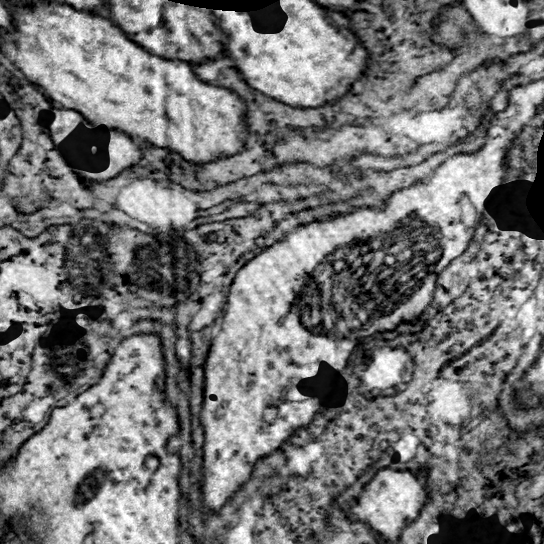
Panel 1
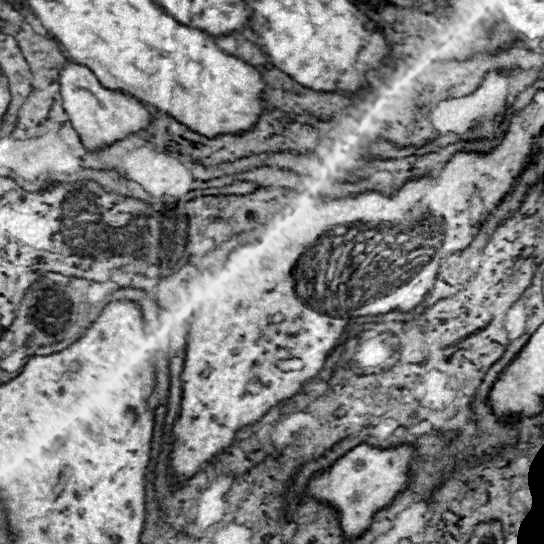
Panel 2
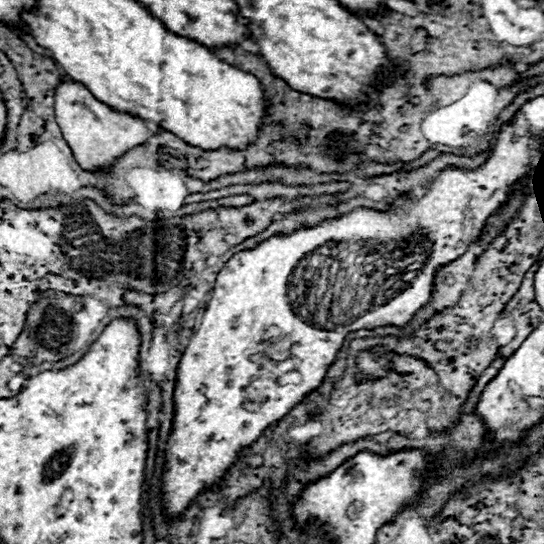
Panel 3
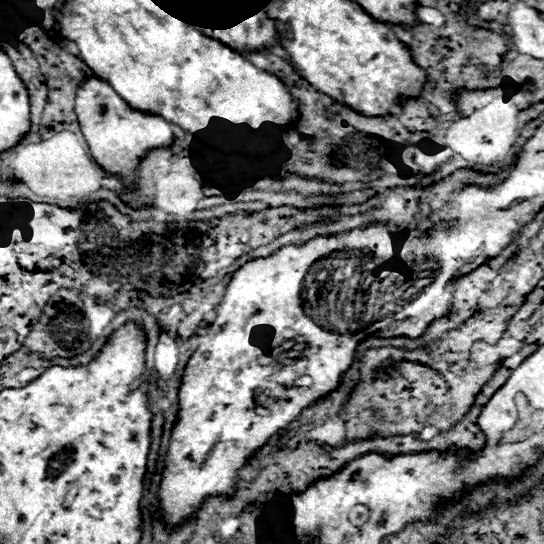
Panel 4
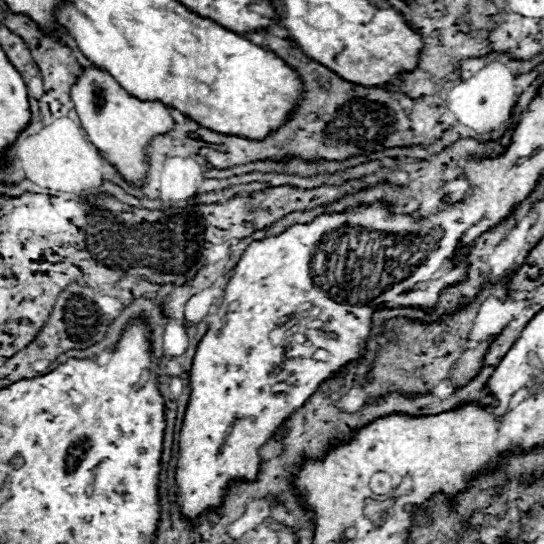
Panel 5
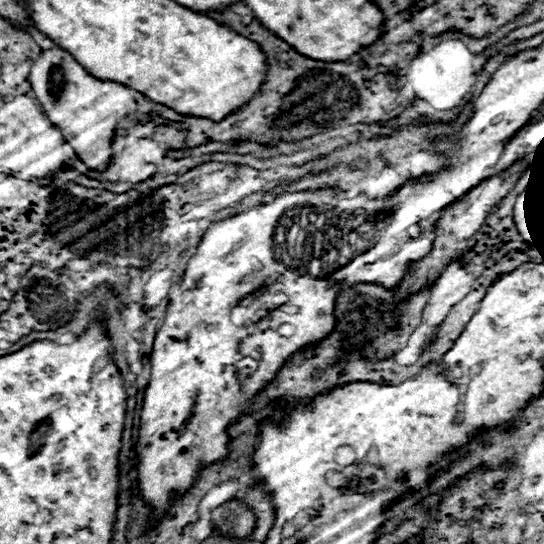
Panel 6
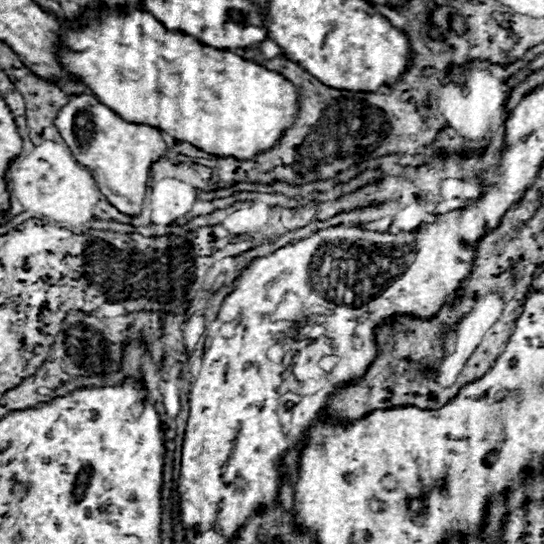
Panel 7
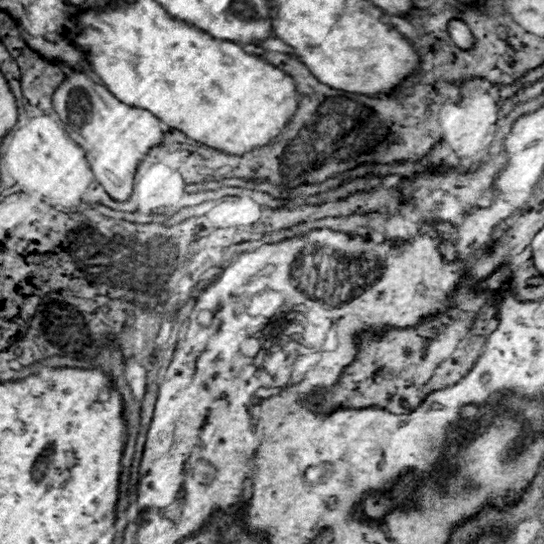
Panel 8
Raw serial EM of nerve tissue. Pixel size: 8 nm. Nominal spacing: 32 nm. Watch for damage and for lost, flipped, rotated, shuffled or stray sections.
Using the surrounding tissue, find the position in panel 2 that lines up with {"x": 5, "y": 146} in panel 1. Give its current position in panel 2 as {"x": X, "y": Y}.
{"x": 14, "y": 92}

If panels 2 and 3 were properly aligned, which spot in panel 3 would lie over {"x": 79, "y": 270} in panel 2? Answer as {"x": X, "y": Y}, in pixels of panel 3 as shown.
{"x": 80, "y": 284}

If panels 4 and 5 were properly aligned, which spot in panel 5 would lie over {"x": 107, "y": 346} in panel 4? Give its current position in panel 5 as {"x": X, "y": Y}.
{"x": 119, "y": 332}

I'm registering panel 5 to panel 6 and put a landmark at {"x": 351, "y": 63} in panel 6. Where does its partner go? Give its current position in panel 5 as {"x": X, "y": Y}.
{"x": 393, "y": 90}

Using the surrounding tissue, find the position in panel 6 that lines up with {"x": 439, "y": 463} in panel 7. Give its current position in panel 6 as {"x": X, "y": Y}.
{"x": 395, "y": 437}

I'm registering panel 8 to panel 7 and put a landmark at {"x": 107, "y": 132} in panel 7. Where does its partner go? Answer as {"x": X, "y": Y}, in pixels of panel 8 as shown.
{"x": 101, "y": 112}

